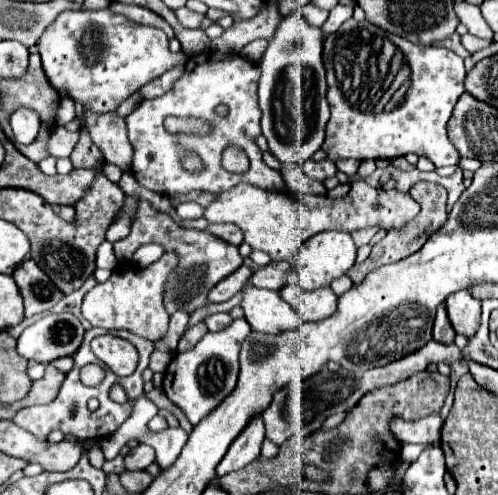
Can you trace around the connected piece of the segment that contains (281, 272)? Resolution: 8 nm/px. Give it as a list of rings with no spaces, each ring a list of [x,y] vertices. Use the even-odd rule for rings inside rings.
[[[270,262],[264,268],[258,268],[250,276],[250,284],[258,288],[268,288],[268,290],[280,290],[286,284],[286,278],[290,274],[290,262]]]

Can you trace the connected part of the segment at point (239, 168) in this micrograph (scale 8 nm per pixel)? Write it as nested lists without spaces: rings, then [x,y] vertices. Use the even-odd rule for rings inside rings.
[[[234,146],[228,148],[224,152],[224,158],[222,158],[222,166],[228,168],[230,172],[236,172],[236,174],[244,174],[248,170],[248,158],[242,150],[236,150]]]

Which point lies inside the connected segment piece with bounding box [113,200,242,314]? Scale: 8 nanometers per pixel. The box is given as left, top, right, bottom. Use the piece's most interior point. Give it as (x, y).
(203, 261)

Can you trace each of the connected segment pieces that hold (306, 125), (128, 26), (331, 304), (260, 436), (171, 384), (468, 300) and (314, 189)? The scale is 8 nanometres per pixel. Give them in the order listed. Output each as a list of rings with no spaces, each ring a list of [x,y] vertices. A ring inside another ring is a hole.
[[[300,10],[282,16],[276,34],[268,40],[268,48],[262,54],[260,82],[258,82],[258,102],[262,110],[262,134],[268,140],[268,150],[282,164],[304,164],[312,158],[316,150],[320,150],[326,136],[326,122],[330,118],[330,108],[326,100],[326,70],[322,64],[322,48],[324,48],[324,32],[318,26],[310,26]],[[298,64],[306,74],[306,92],[302,98],[290,96],[286,88],[286,66]]]
[[[108,8],[86,10],[86,12],[64,12],[56,18],[48,32],[38,40],[38,52],[42,56],[42,68],[56,92],[66,92],[74,102],[80,102],[84,108],[104,114],[114,112],[120,102],[130,98],[146,82],[162,76],[174,64],[186,62],[184,54],[172,54],[168,48],[168,36],[152,26],[136,24],[120,14],[114,14]]]
[[[286,284],[280,296],[298,312],[302,322],[318,322],[334,314],[338,296],[330,288],[318,288],[316,292],[306,292],[298,284]]]
[[[252,418],[252,422],[244,428],[244,432],[232,442],[222,462],[216,466],[216,474],[224,476],[228,472],[240,470],[246,464],[254,462],[260,456],[260,446],[264,442],[264,424],[262,418]]]
[[[244,318],[234,320],[220,332],[208,332],[192,350],[178,352],[164,372],[162,390],[166,396],[186,414],[192,426],[196,426],[210,410],[214,410],[236,386],[238,380],[238,352],[244,338],[250,334],[250,326]]]
[[[460,290],[448,296],[446,306],[448,306],[448,318],[454,330],[466,338],[472,338],[480,328],[480,314],[482,314],[480,302],[468,296],[466,290]]]
[[[284,166],[282,170],[282,178],[288,184],[290,190],[296,192],[304,192],[304,194],[326,194],[326,188],[322,182],[316,182],[312,178],[308,178],[302,170],[302,166]]]

